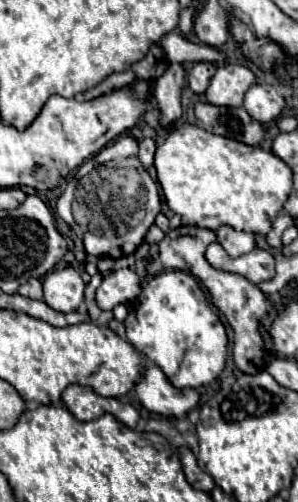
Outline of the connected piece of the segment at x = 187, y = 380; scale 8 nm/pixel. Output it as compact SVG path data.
M167 270L153 276L125 318L127 340L157 364L175 388L199 388L213 382L225 368L227 334L205 294L187 272Z

